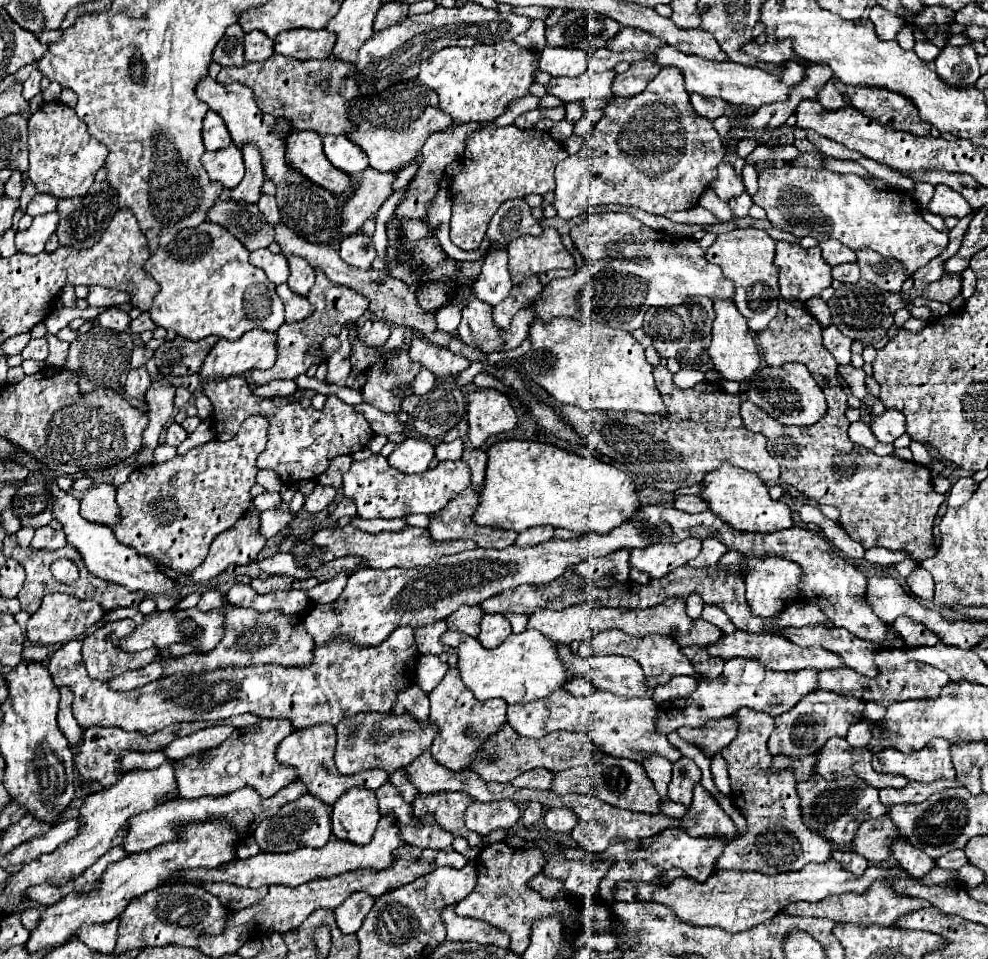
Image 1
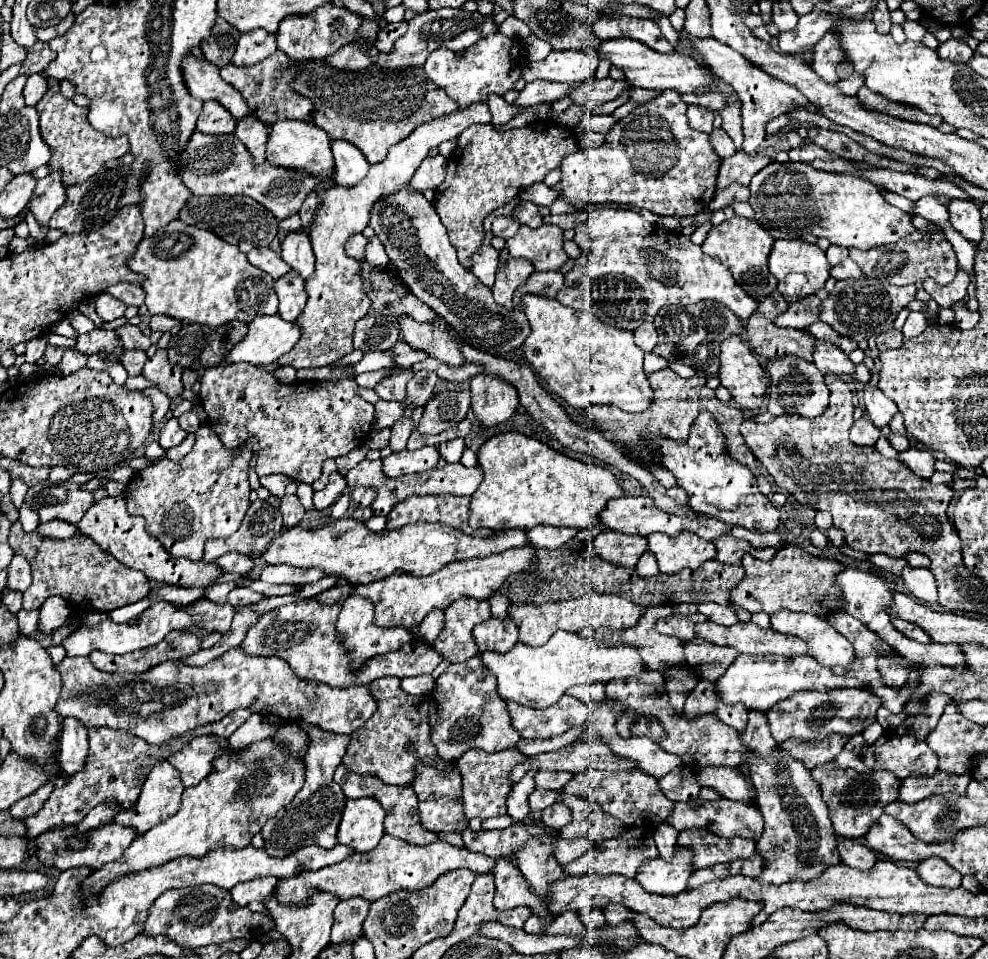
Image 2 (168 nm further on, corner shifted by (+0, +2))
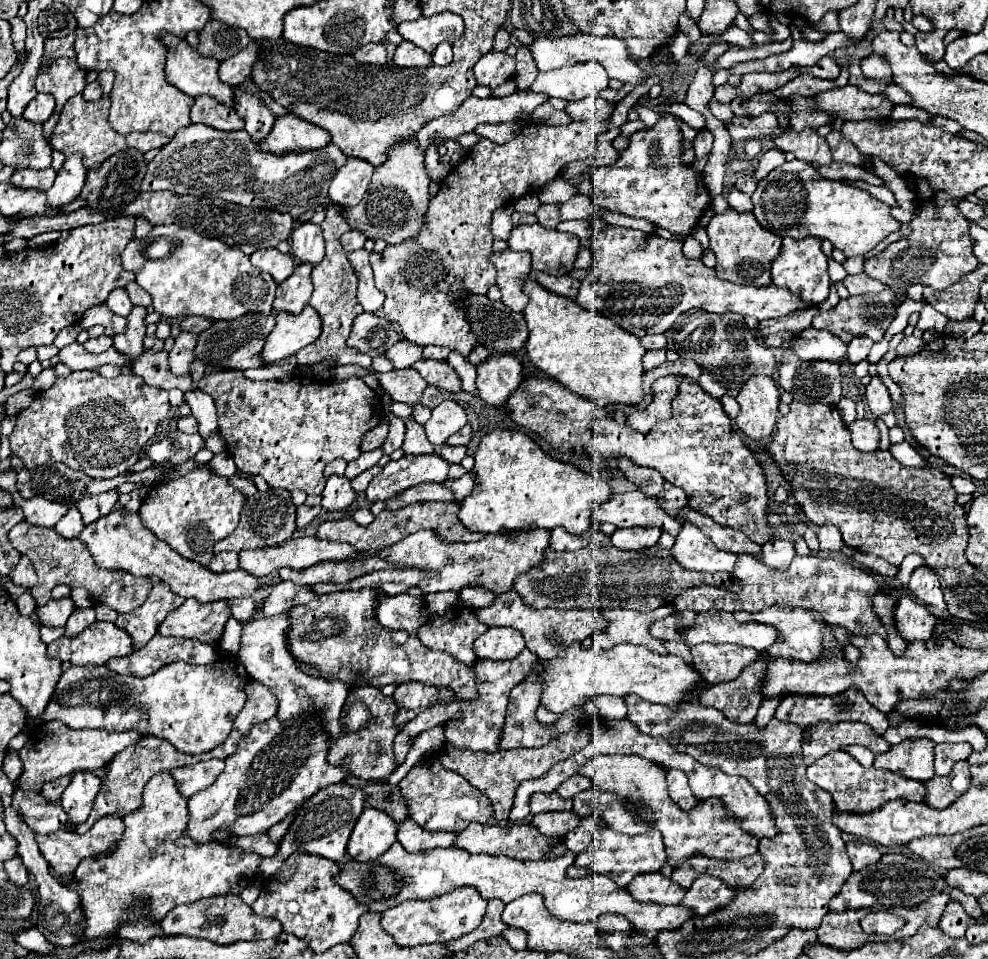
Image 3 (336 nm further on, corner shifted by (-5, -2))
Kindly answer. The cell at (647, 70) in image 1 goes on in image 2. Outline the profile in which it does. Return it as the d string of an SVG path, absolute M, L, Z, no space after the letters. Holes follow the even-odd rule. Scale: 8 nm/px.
M610 77L602 79L602 81L594 81L594 83L586 83L578 89L574 89L570 93L570 99L576 105L586 105L588 109L600 107L612 99L616 99L624 89L628 89L630 85L626 81L614 81Z

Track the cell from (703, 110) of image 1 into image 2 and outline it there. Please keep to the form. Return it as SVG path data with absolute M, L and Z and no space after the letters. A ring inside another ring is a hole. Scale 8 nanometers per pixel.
M690 105L690 107L688 107L688 123L690 123L690 127L694 127L696 131L712 133L712 129L714 129L714 125L712 125L712 123L714 123L714 113L708 111L708 109Z

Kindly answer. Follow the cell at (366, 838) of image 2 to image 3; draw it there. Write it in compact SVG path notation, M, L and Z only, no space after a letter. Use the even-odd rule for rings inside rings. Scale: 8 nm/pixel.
M365 807L347 843L347 853L355 861L373 861L397 841L395 821L379 811Z

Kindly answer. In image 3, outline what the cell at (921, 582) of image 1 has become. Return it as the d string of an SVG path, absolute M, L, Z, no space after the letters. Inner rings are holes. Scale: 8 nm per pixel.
M921 565L913 571L911 581L909 581L911 593L921 599L927 605L933 605L937 611L945 611L945 601L943 601L943 591L941 583L935 575L935 571L927 565Z

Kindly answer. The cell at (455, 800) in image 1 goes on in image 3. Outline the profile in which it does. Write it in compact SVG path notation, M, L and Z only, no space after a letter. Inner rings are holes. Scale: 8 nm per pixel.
M425 759L417 763L399 783L403 797L407 799L411 819L425 831L453 831L461 833L469 823L495 823L491 815L491 803L485 795L455 771L445 769L437 759Z

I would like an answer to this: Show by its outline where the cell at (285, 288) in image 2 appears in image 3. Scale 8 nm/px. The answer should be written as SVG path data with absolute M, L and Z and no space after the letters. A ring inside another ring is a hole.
M303 263L295 269L295 273L285 279L283 283L279 283L277 287L277 297L273 307L277 311L287 311L293 315L299 315L303 311L303 307L307 305L309 297L311 297L311 265Z

